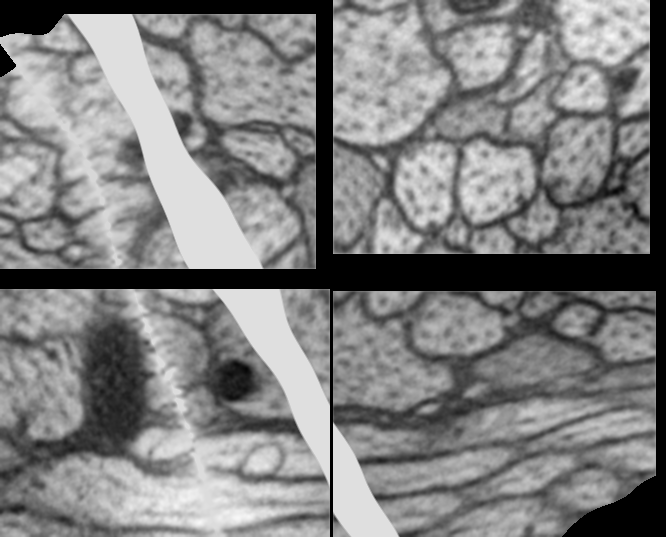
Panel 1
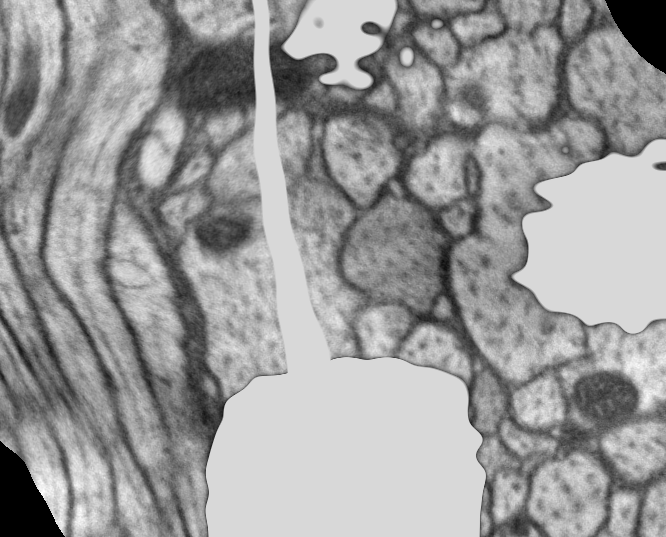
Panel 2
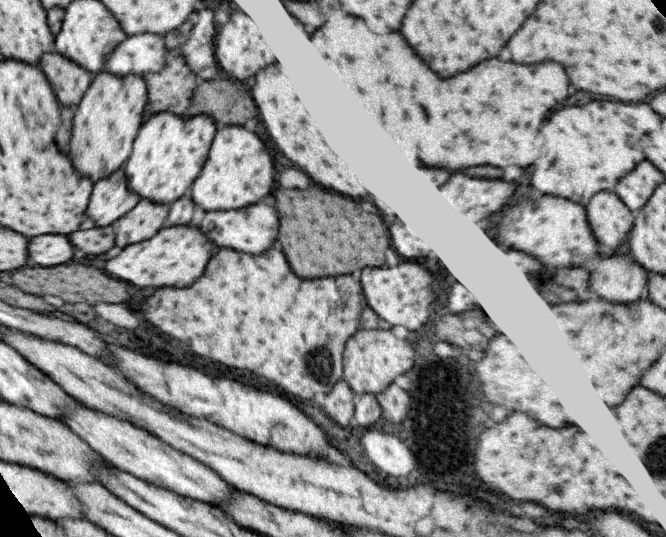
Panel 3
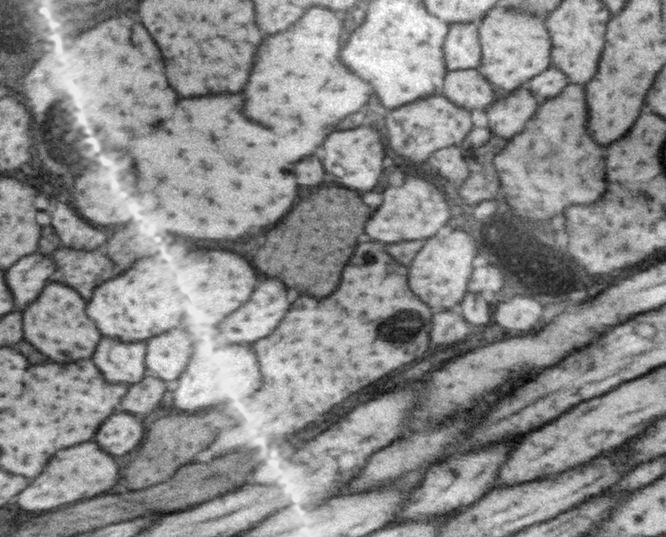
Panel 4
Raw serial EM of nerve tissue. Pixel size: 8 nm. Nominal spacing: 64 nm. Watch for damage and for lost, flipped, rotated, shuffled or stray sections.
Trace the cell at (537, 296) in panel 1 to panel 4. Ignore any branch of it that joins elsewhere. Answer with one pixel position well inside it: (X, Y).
(142, 399)

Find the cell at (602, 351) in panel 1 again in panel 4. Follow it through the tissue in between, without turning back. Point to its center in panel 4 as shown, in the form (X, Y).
(77, 474)

